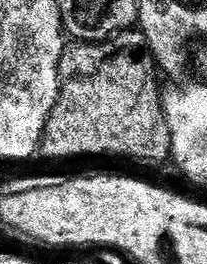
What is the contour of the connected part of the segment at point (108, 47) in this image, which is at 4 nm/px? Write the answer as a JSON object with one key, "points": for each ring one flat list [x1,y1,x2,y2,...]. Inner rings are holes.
{"points":[[119,33,110,41,76,41,65,48,60,60,60,98,44,128,39,152,64,161,67,157,133,157,136,161,168,161,172,156,171,126,164,109,160,77,146,35]]}

